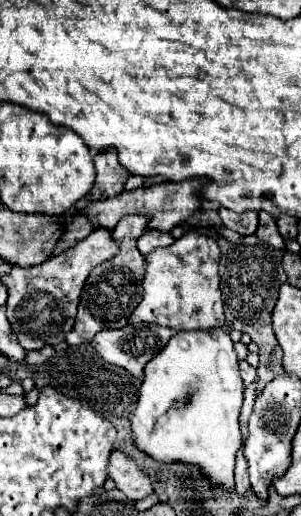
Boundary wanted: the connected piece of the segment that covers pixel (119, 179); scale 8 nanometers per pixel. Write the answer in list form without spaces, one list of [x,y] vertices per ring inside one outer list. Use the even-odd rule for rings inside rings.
[[[113,149],[95,153],[95,169],[97,169],[97,177],[95,177],[93,189],[89,191],[89,195],[85,195],[83,199],[79,199],[75,203],[77,211],[83,211],[83,207],[87,207],[93,201],[119,195],[129,177],[129,171],[125,171],[125,167],[121,167],[121,163],[117,159],[117,151],[113,151]]]

